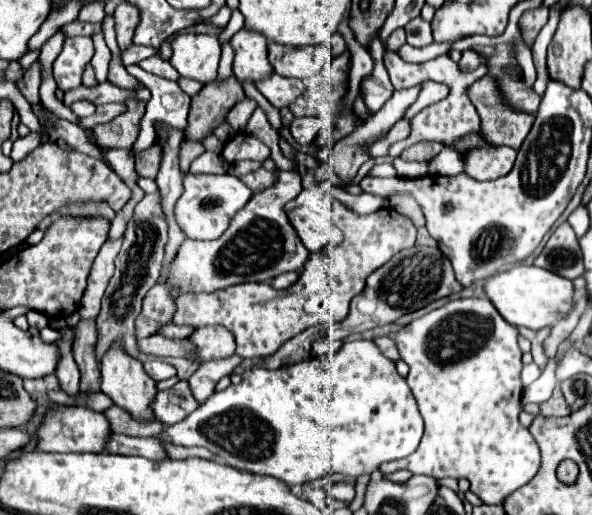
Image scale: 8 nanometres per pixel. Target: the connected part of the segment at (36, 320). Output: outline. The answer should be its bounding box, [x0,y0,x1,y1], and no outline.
[26,310,50,330]

